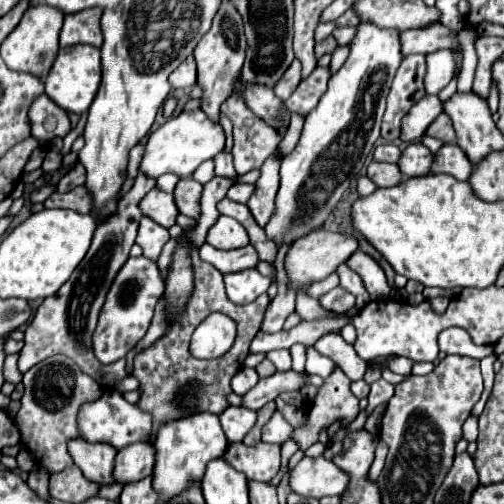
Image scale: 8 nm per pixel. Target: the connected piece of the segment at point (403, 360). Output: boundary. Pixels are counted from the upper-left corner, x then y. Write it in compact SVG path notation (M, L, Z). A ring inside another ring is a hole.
M396 357L388 364L388 367L394 373L406 376L411 373L413 361L406 357Z

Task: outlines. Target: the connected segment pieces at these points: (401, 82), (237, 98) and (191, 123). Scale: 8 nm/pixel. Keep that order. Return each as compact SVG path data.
M409 55L401 61L401 67L397 69L397 75L387 97L387 111L381 125L381 137L385 137L387 141L399 139L401 119L413 107L415 101L425 97L423 77L425 55Z
M233 93L221 105L221 111L233 123L233 163L237 175L245 175L251 169L261 169L265 159L275 153L281 143L281 135L265 125L247 105L241 101L241 93Z
M189 111L179 113L171 117L167 123L163 123L157 131L151 133L145 155L141 161L141 171L145 171L147 177L161 177L163 173L175 173L179 177L191 177L193 171L207 159L213 159L217 153L221 153L225 147L225 131L221 123L209 121L209 117L201 111Z

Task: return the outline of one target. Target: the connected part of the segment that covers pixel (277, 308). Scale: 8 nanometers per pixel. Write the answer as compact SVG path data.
M283 243L277 251L277 259L275 259L275 267L277 267L277 295L275 299L269 303L269 309L265 313L265 321L261 331L281 331L285 319L295 311L295 293L293 289L289 289L289 277L285 277L285 253L287 253L287 245Z

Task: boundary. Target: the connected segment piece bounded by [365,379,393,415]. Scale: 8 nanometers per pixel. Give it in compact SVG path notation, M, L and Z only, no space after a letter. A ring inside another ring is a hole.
M379 379L371 385L371 393L369 393L367 400L368 406L365 409L367 415L370 415L371 412L380 404L387 403L393 395L393 385L387 383L385 379Z

